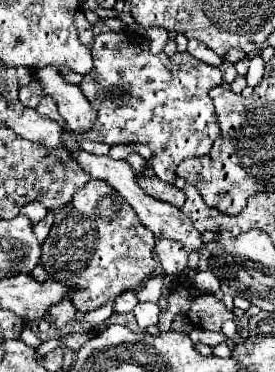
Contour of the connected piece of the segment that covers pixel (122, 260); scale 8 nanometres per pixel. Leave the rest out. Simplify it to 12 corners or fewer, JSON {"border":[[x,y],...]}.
{"border":[[106,182],[58,210],[42,266],[86,314],[138,290],[154,234]]}

